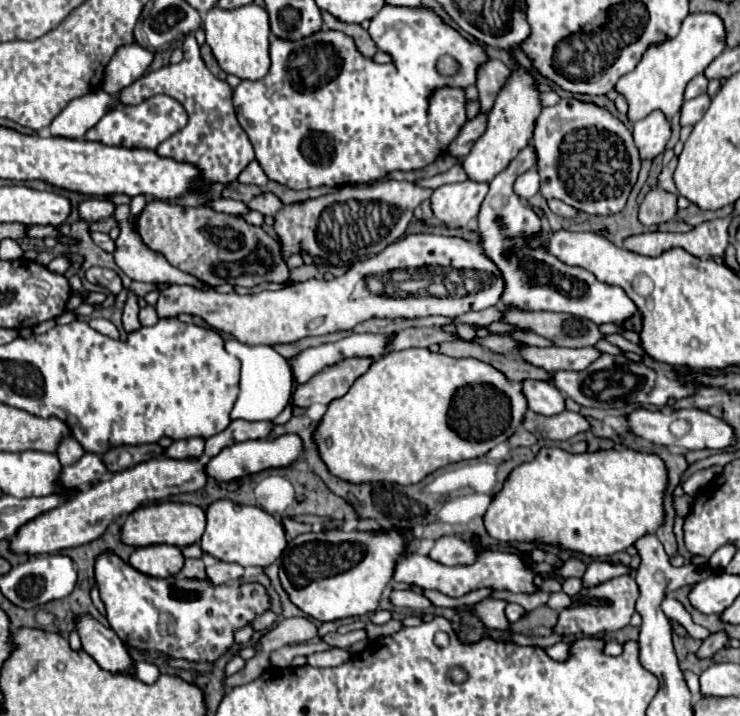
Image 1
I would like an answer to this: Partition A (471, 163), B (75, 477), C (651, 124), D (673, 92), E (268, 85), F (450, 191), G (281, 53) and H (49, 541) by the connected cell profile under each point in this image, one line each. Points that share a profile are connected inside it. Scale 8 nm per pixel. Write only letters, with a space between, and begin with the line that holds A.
A
B
C
D
E G
F
H

